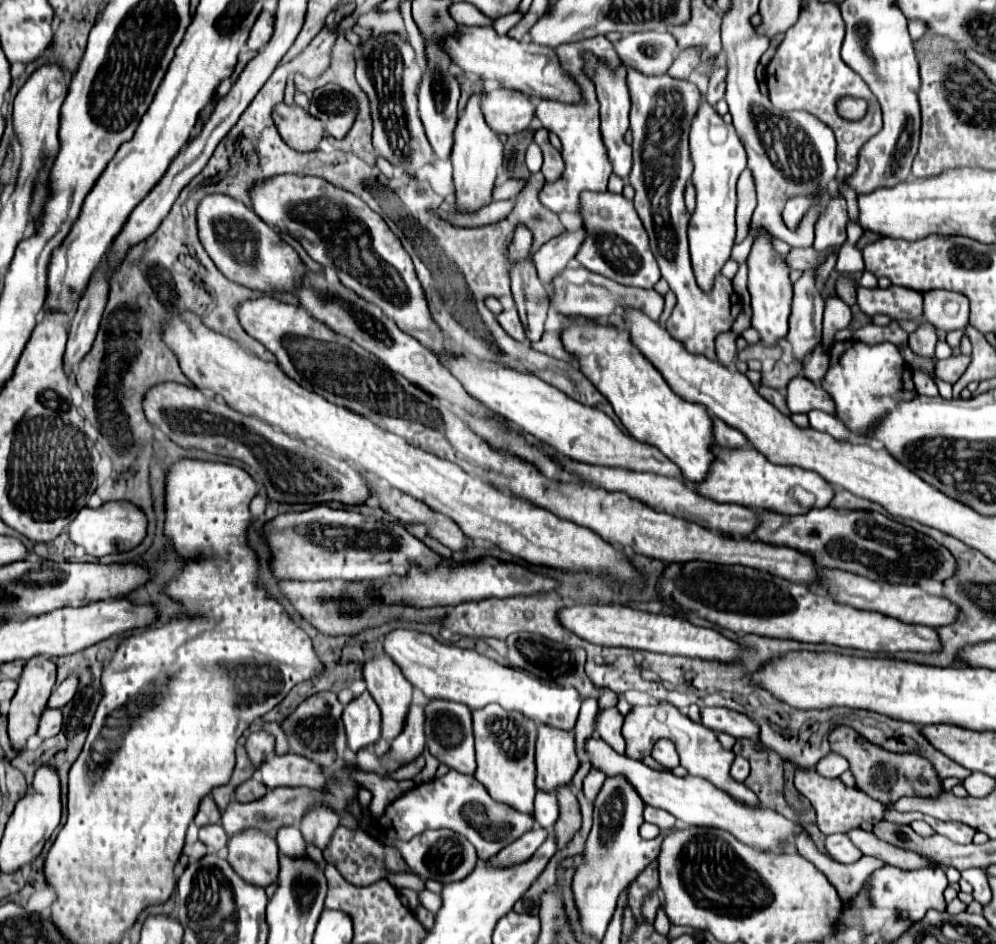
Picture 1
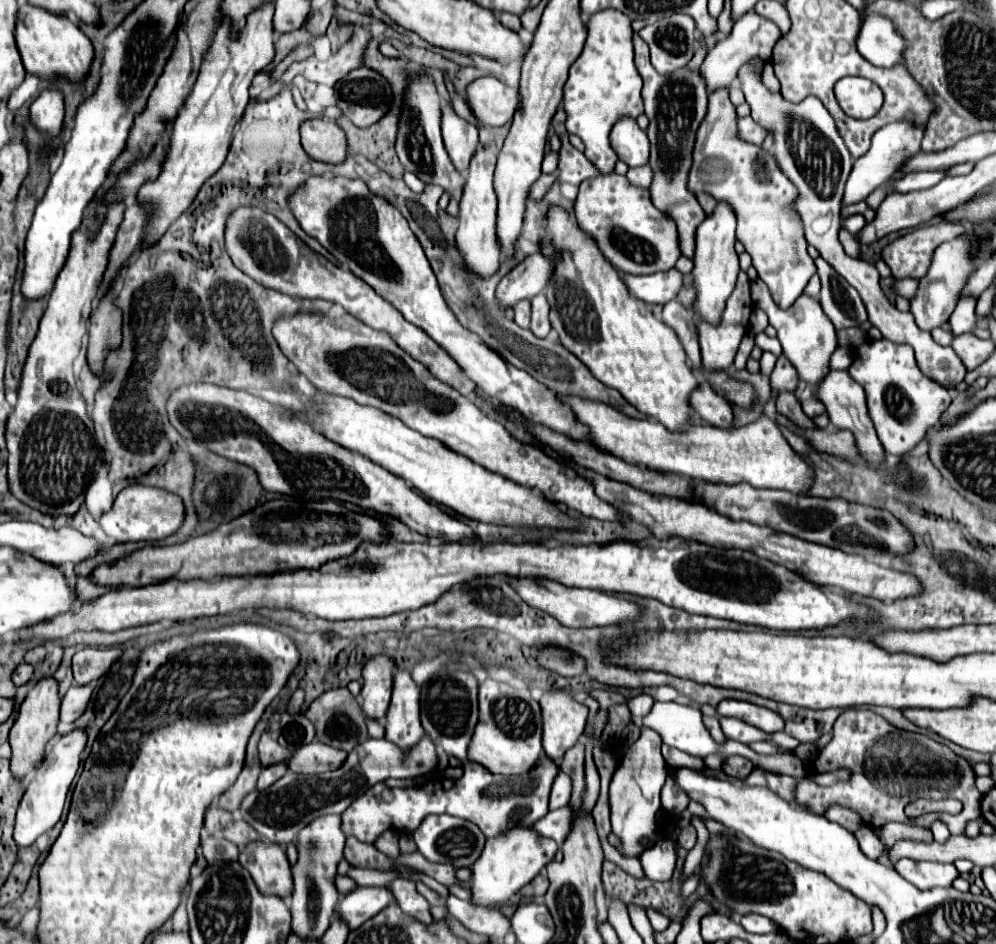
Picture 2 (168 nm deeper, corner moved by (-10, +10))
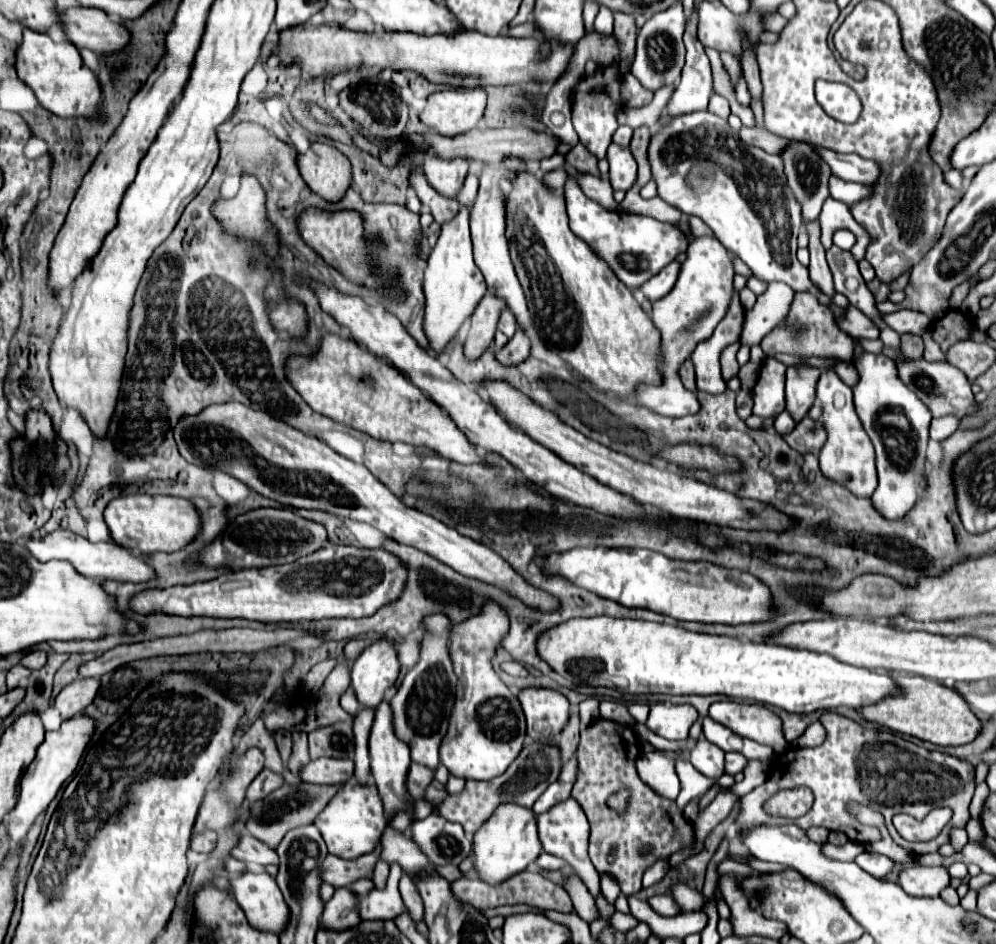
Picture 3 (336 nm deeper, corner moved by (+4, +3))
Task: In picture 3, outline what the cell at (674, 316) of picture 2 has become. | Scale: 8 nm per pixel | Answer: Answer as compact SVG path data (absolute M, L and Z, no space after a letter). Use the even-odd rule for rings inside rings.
M684 361L684 365L680 367L680 377L682 377L682 383L688 391L696 393L696 381L694 381L694 365L692 361Z

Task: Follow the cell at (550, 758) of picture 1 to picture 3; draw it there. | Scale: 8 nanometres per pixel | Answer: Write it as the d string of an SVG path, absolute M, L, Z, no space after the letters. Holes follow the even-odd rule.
M538 687L522 689L518 699L526 715L528 735L534 741L552 743L570 717L568 699L558 691Z

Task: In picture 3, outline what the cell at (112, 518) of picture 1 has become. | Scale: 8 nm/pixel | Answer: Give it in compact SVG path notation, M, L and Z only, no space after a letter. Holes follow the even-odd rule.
M128 495L114 499L104 511L106 525L114 543L134 551L134 555L150 557L156 551L174 553L184 549L200 533L200 511L186 499L170 495Z

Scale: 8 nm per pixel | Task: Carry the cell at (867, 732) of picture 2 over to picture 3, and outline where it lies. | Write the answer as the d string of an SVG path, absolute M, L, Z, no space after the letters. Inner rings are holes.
M826 711L822 715L822 725L828 731L826 741L820 747L814 749L786 749L782 755L776 755L766 781L756 787L752 793L744 795L740 799L740 813L736 819L736 825L740 831L746 831L746 827L760 827L760 825L784 825L794 823L796 827L802 827L802 831L810 827L824 827L828 831L842 831L850 841L856 843L872 843L878 839L878 829L864 827L858 823L848 811L848 801L858 801L862 805L868 805L876 811L880 811L886 817L886 825L890 831L890 837L904 847L910 853L924 855L924 853L936 853L944 843L950 843L950 831L952 829L964 829L970 821L970 799L974 795L974 767L958 757L940 753L940 751L926 751L918 749L912 743L902 743L902 739L888 729L870 729L854 723L852 719L846 719L838 713ZM806 785L814 791L814 807L798 817L798 819L780 819L770 817L764 813L762 805L768 797L772 797L776 791L786 787ZM934 807L950 807L954 811L954 817L950 819L946 833L938 835L930 843L910 843L902 839L896 829L892 827L892 815L896 813L912 813L912 815L924 815L932 811Z

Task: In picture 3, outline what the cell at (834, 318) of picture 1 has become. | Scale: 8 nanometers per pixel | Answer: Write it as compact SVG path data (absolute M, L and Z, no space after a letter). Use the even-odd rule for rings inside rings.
M848 307L846 317L838 321L838 327L858 339L878 339L880 337L880 329L856 307Z

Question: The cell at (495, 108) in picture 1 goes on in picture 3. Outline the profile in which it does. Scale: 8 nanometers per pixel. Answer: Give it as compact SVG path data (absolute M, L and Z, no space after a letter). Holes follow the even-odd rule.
M446 89L428 97L420 121L436 133L454 137L474 129L482 119L486 107L486 93L482 89Z

